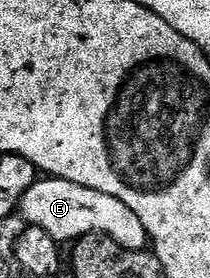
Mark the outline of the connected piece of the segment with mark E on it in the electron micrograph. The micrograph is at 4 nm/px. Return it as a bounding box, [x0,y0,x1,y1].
[21,176,149,250]

